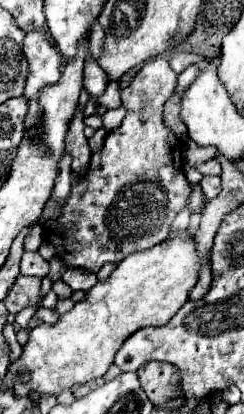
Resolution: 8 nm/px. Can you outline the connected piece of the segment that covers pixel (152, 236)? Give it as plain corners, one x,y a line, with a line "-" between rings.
163,56
147,62
133,78
133,82
121,92
123,106
127,108
127,116
121,126
111,130
105,138
101,150
93,152
89,172
79,178
73,178
73,188
63,204
57,220
47,224
47,240
54,246
61,246
61,258
71,262
71,266
83,268
87,272
99,272
99,268
107,262
119,264
133,250
147,250
159,242
163,242
169,234
171,222
185,208
191,196
191,184
183,174
181,148
173,150
173,132
169,132
161,120
163,104
175,94
177,88
177,72
169,66

